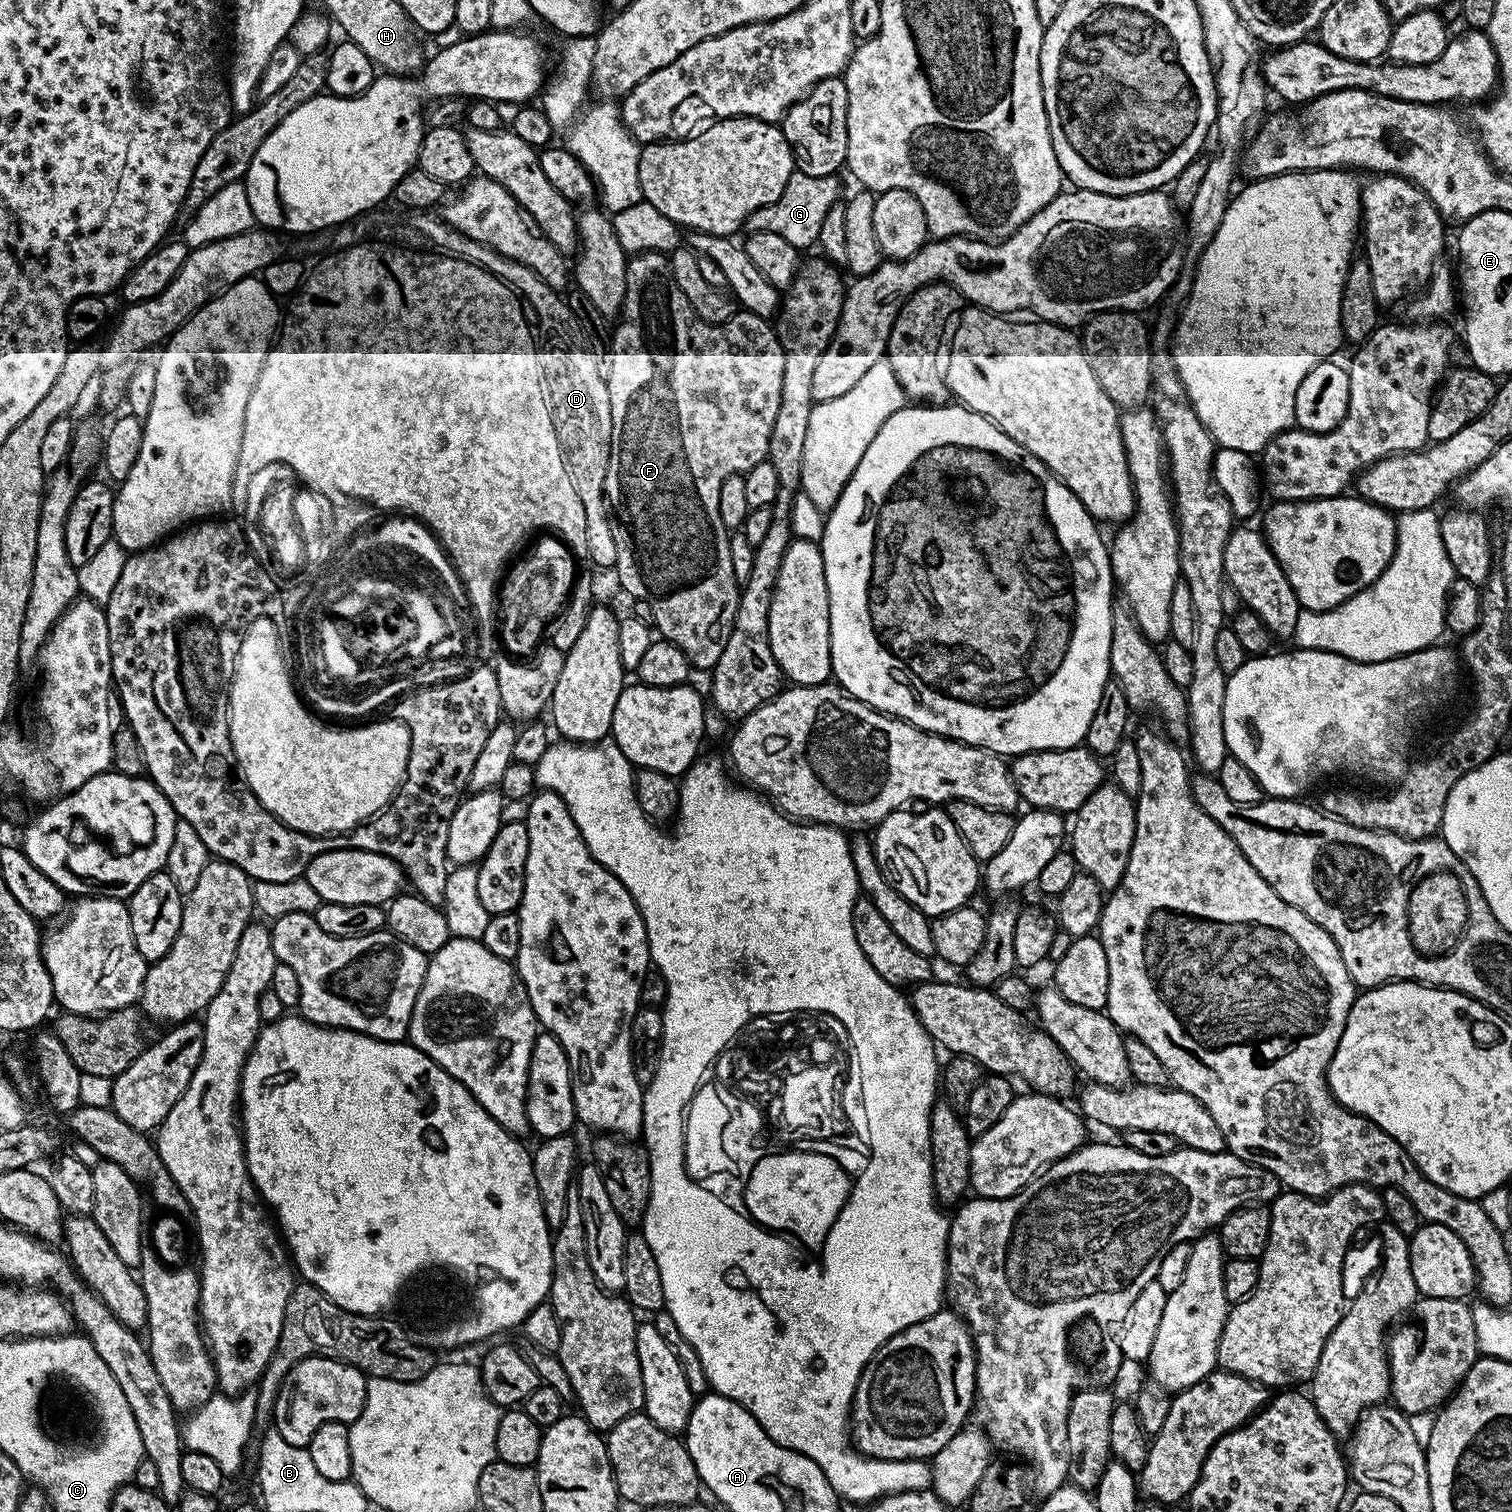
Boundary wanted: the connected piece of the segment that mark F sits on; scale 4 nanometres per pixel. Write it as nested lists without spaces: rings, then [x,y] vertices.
[[[642,252],[629,259],[624,307],[620,309],[616,322],[610,336],[612,361],[606,364],[612,441],[610,442],[610,466],[606,466],[604,483],[604,499],[607,511],[610,513],[614,546],[618,546],[614,575],[620,579],[621,586],[632,595],[633,601],[644,600],[650,606],[650,610],[654,610],[652,624],[655,631],[663,639],[678,646],[678,650],[686,654],[689,665],[693,669],[711,670],[718,662],[718,658],[722,658],[722,650],[726,650],[726,642],[730,638],[734,618],[738,614],[742,587],[741,581],[737,580],[734,574],[734,565],[730,562],[730,530],[722,522],[722,514],[718,514],[718,490],[722,490],[722,482],[726,482],[728,476],[749,472],[754,466],[768,459],[774,420],[778,418],[778,408],[782,406],[782,378],[786,371],[786,354],[780,344],[777,329],[773,325],[771,328],[768,325],[771,323],[763,316],[755,316],[753,312],[740,310],[721,324],[711,324],[703,320],[692,309],[690,302],[686,302],[686,294],[678,290],[672,277],[669,257],[662,252]]]

